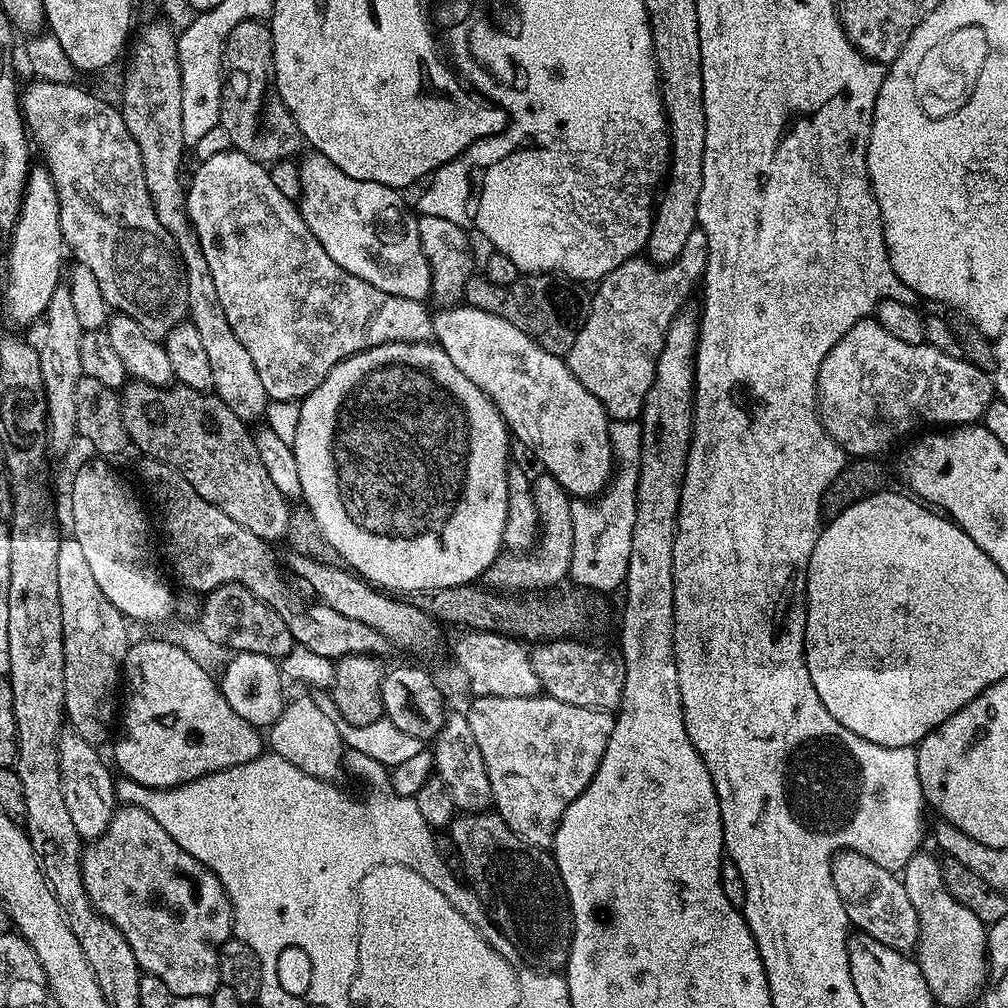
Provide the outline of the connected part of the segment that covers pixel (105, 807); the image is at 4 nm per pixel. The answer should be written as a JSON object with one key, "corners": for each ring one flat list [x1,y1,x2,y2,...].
{"corners":[[71,730,61,735,58,766,62,774,62,798,66,798,66,810,70,810,74,830,78,830,84,842,97,840,108,829,112,814,118,807,113,769,108,769,103,758,96,752,99,752,97,745,86,743]]}

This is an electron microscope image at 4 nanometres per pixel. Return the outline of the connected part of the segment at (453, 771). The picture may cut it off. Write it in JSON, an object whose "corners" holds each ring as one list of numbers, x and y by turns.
{"corners":[[463,711,451,712,443,717,434,737,434,772,446,782,446,790,450,790,450,798,454,798,461,813,483,812,492,808,492,791,486,764,482,762,482,750,478,750,478,742,474,742,467,715]]}

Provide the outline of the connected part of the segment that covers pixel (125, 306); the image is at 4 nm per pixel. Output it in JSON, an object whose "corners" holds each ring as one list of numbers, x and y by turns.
{"corners":[[84,92,80,96,80,108,30,108,28,106,24,108,24,118,31,135,35,139,36,136,40,139,40,152,44,155,45,160,43,163,46,165,48,173,54,178,54,186,58,190,60,225,67,251,71,255,72,252,76,255,74,257,75,263,86,266,86,270,90,270,90,274,94,274,94,279,98,282,98,290,102,290,102,298,106,298,109,309,116,311,117,308,121,317,138,322,138,326,142,326,142,330,146,330,146,334,157,338,168,336,170,330,174,330,174,326,183,324,189,319,188,283,184,273,184,259,180,257,180,251,170,230,166,230,166,226,162,226,162,222,158,220,158,214,154,212,152,195,148,193,146,186,146,174,142,170,142,154,138,150,138,142,134,142,130,130,126,130,124,115,120,113,119,107,115,103,107,104,100,96,91,96,90,93]]}

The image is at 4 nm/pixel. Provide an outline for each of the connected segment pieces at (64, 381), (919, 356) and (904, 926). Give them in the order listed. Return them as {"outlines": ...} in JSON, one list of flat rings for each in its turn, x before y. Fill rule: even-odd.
{"outlines":[[[61,282,50,298,50,306,43,315,44,341,38,344,40,369,46,394,48,411,48,447,53,453,68,452,72,443,78,440,76,423,78,406,76,405,76,387,82,375,82,338,84,328,78,326,78,317,74,310,74,301,67,283],[48,320,48,321,47,321]],[[872,318,848,325,834,350,822,358,816,379,816,411,820,413,822,426,838,447,852,458,879,457,879,452,886,451,903,436,911,437,933,426,975,424,992,405,993,399,994,380,989,373,959,355,951,356,929,344,902,342]],[[841,850,832,857,832,878,834,890,838,890,838,898,842,898,842,906,846,910,849,925,853,929,864,932,871,938,878,939,884,946,890,946,905,954,911,953,919,945,918,914,910,902,910,897,906,894,903,879,897,873,878,866,878,862,874,862,862,854]]]}

